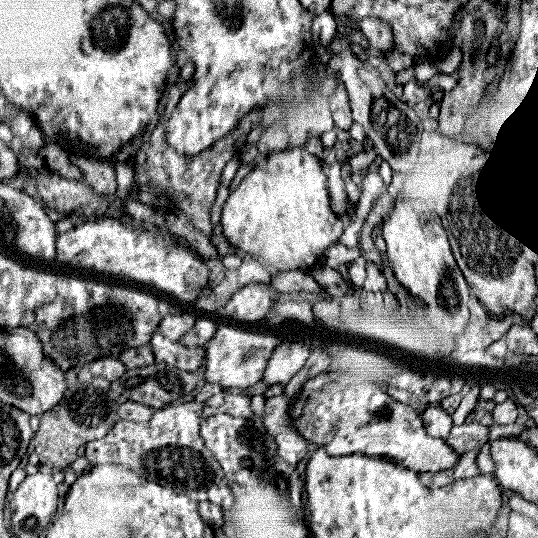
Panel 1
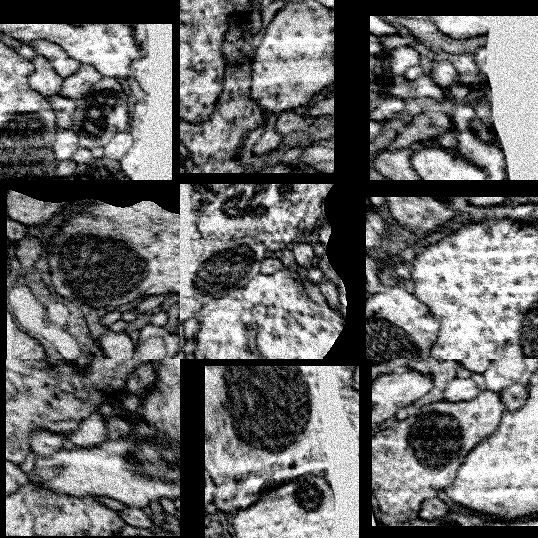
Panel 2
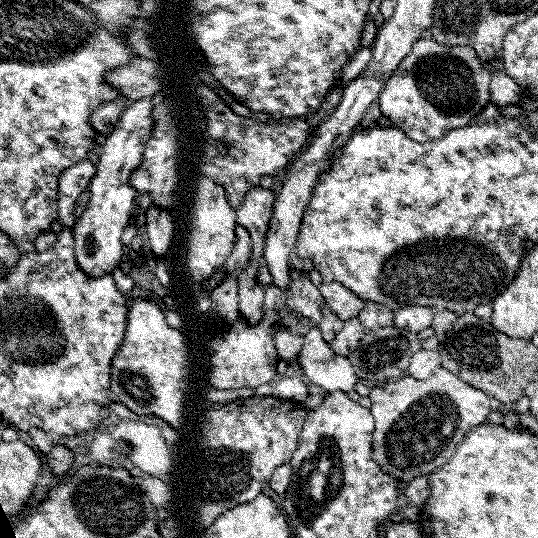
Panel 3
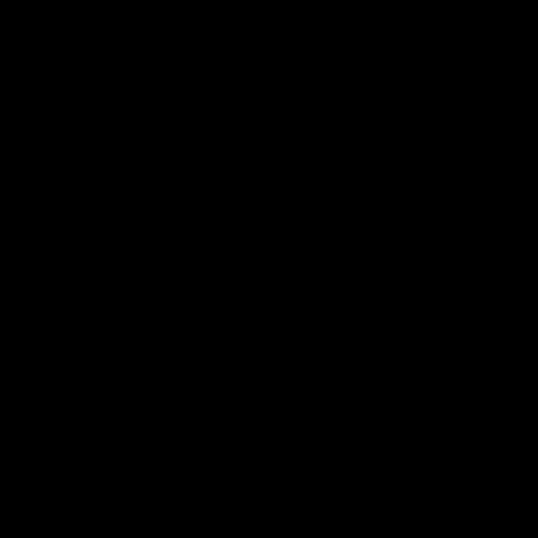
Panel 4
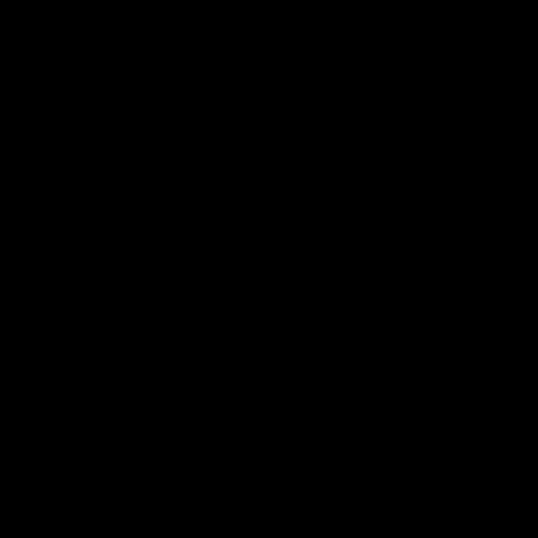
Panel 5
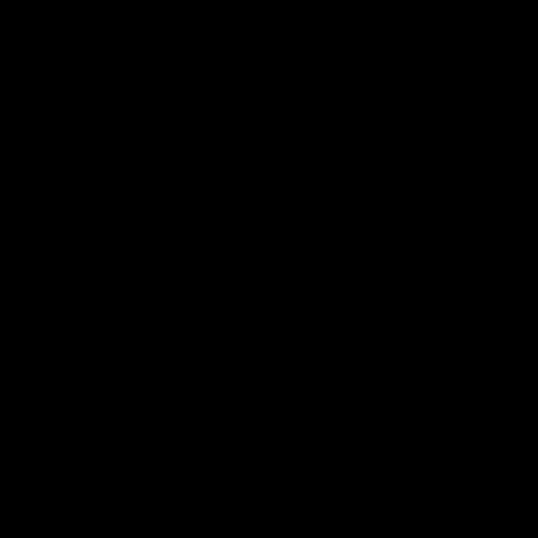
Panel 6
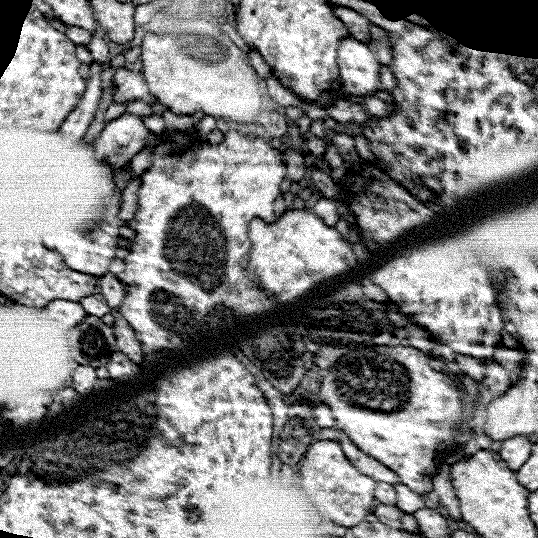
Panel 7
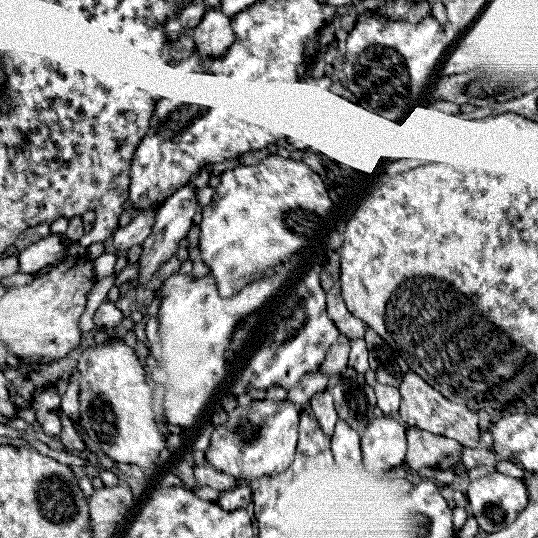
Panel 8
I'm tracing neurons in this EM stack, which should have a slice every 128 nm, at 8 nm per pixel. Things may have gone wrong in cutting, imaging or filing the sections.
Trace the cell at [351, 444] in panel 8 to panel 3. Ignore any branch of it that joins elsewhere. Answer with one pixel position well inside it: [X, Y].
[333, 372]

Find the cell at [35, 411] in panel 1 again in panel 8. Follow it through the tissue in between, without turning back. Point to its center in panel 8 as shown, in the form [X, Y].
[525, 439]

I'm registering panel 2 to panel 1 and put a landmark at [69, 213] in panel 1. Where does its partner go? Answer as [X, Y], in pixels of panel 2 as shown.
[397, 269]

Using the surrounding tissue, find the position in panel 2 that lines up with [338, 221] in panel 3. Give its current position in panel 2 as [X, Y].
[505, 269]

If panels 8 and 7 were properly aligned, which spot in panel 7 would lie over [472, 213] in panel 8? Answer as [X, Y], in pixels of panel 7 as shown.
[218, 480]

